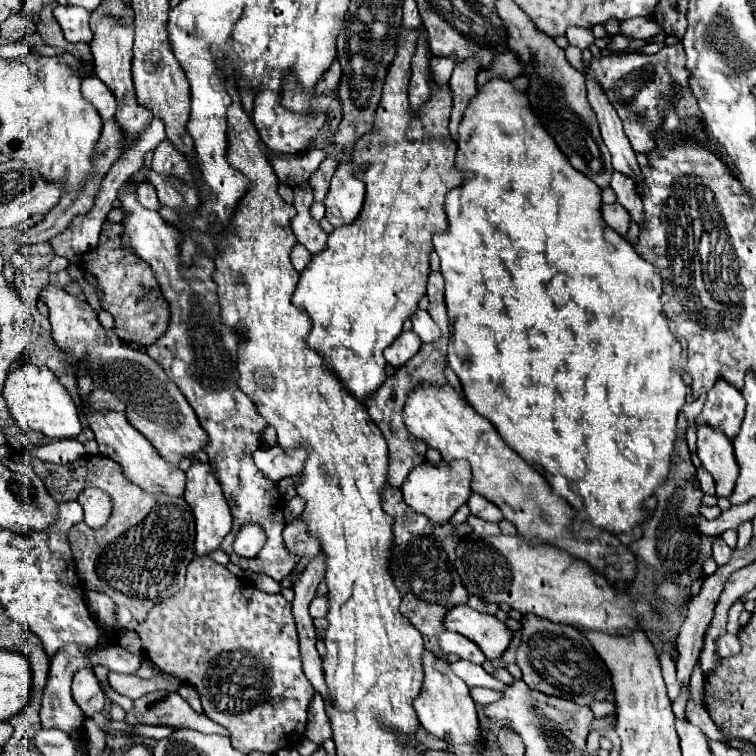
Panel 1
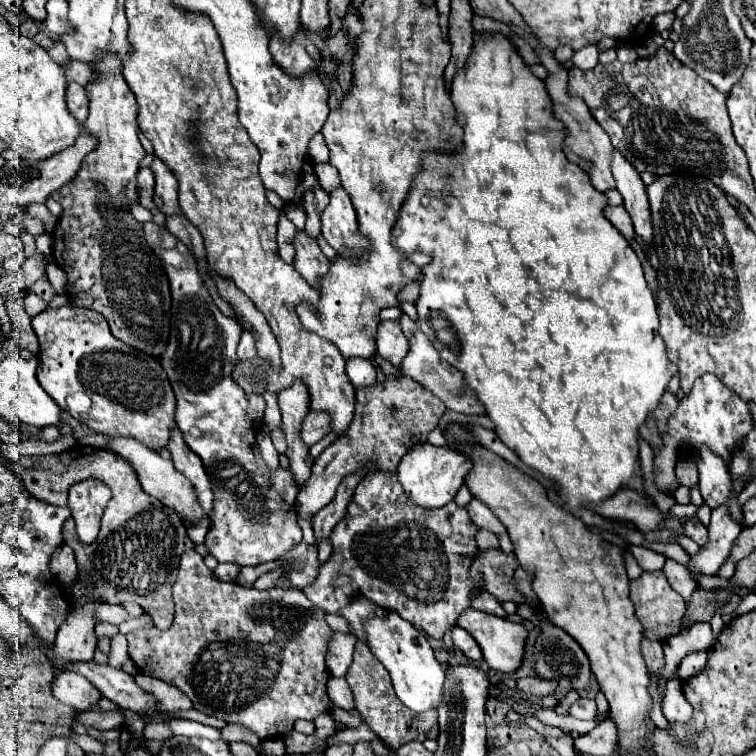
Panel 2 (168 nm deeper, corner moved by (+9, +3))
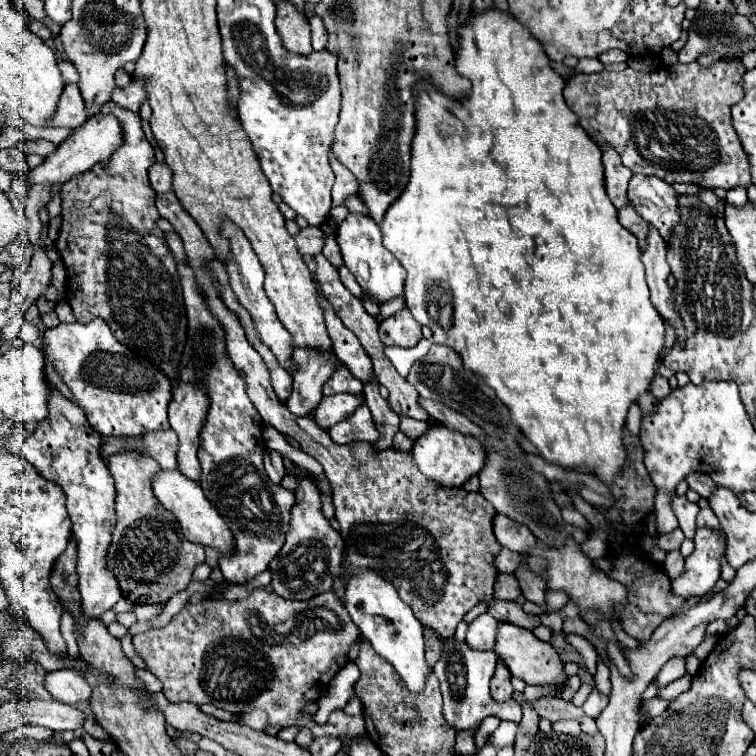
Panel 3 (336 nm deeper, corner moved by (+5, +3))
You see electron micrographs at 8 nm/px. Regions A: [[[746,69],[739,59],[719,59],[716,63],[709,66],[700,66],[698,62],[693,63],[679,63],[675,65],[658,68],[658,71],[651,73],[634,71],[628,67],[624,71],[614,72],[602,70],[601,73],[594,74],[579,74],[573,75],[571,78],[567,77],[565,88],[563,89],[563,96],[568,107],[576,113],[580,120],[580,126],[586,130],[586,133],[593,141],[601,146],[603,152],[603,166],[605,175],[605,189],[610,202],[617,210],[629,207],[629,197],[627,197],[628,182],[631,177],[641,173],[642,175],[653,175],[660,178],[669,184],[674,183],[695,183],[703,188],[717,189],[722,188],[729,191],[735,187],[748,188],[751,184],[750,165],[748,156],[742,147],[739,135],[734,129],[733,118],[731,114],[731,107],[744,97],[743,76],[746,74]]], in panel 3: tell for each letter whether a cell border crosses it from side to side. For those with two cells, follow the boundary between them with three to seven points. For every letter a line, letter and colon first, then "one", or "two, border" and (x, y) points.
A: two, border (601, 146), (608, 145), (611, 147), (623, 165), (633, 173)

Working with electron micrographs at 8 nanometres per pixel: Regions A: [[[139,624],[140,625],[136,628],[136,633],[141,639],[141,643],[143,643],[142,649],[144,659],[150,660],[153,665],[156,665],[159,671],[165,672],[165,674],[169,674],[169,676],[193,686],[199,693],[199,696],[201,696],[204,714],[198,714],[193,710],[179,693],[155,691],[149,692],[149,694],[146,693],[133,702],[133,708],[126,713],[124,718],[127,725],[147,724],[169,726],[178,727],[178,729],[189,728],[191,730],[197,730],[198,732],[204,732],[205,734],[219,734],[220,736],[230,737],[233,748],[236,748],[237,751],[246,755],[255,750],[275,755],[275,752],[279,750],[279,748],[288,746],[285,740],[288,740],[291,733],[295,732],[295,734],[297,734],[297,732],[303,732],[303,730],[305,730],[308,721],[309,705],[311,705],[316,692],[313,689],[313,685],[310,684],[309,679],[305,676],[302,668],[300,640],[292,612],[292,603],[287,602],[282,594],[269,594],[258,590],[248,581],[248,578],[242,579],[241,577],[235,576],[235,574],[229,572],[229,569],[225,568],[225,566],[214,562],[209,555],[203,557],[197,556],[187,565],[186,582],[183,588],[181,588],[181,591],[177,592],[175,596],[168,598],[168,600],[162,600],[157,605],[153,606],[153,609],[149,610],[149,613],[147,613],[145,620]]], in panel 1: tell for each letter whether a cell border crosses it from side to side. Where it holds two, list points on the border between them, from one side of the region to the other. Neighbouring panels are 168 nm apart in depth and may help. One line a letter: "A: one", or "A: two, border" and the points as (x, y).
A: two, border (203, 714), (222, 725), (230, 736)

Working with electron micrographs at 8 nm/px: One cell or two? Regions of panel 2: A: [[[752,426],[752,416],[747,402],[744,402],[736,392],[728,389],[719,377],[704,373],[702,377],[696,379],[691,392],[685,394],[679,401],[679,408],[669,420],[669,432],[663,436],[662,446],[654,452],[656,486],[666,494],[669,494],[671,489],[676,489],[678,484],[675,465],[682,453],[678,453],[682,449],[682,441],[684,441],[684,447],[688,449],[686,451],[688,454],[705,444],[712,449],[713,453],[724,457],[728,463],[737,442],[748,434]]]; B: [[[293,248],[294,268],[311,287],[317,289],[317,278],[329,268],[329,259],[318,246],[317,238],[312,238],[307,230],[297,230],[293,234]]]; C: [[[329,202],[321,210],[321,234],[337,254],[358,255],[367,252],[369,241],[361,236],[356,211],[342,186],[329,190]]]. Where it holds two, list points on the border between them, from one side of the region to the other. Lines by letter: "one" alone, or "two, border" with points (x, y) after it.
A: one
B: one
C: one

